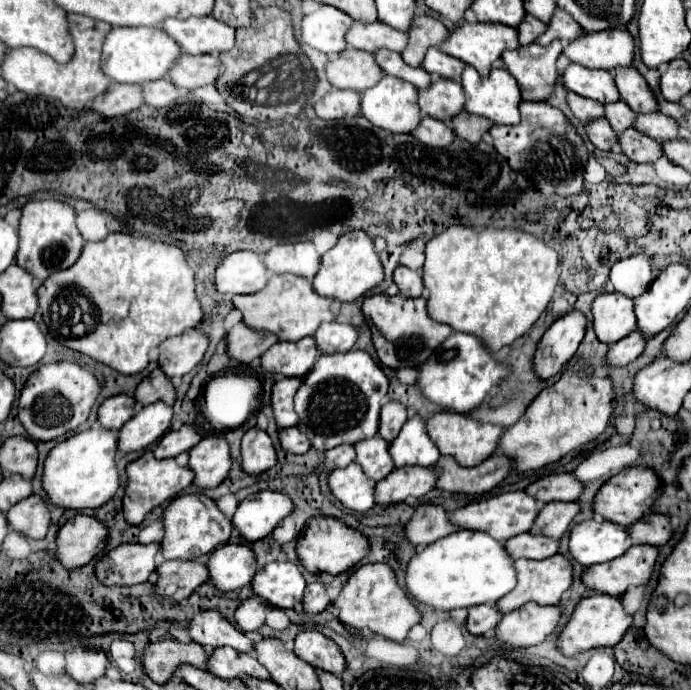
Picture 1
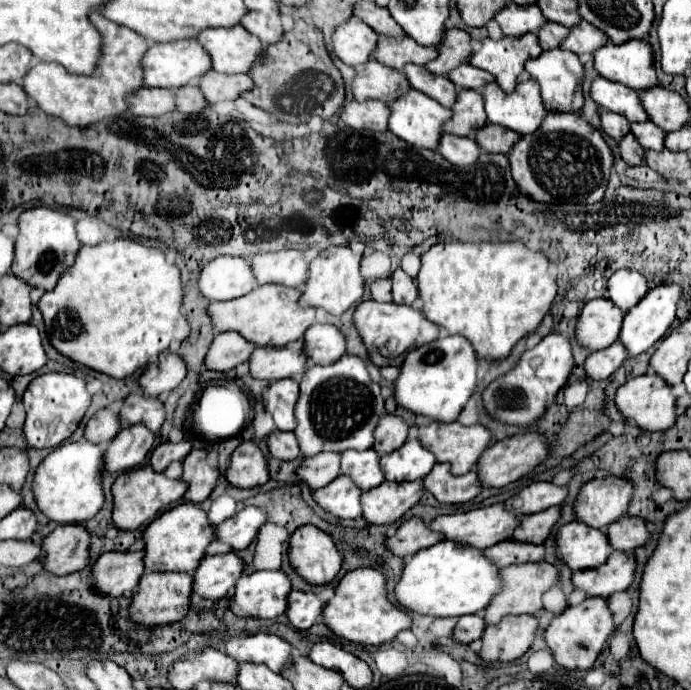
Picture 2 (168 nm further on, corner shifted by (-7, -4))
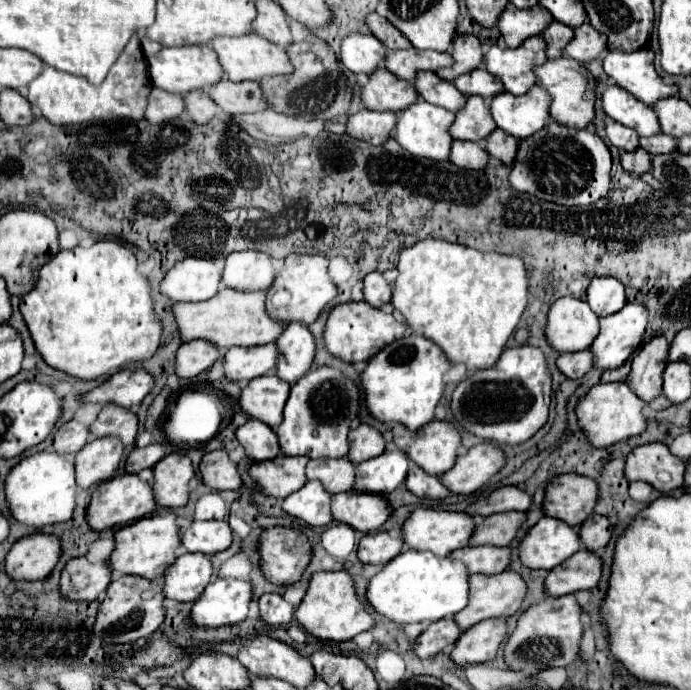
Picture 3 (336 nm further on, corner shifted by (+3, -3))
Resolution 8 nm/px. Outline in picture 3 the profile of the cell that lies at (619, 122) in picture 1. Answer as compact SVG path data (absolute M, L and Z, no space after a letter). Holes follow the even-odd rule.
M653 134L649 138L639 138L639 146L645 148L649 154L665 154L665 152L673 152L673 144L675 138L667 136L667 134Z

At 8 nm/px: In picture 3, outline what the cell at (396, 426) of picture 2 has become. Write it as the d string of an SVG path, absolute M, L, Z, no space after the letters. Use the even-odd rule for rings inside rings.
M359 424L355 430L351 430L349 444L351 444L349 458L353 458L355 464L369 460L369 458L375 458L385 450L383 434L369 424Z

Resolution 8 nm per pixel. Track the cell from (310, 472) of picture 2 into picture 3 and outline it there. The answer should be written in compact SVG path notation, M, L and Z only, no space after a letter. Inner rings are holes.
M279 456L267 462L259 462L251 466L251 476L257 480L257 484L273 498L283 500L289 494L297 492L305 482L305 466L309 462L309 456Z

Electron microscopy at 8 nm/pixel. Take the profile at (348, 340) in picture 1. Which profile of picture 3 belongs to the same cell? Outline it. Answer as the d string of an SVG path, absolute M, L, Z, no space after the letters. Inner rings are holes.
M291 322L277 338L277 348L281 348L281 356L277 362L277 376L281 376L289 384L295 384L301 376L309 372L313 364L315 338L307 326Z

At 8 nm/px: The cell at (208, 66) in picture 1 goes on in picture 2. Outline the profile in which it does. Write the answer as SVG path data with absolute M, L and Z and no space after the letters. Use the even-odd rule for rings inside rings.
M211 69L199 79L199 87L209 103L235 101L245 91L253 89L253 79L249 75L223 75Z

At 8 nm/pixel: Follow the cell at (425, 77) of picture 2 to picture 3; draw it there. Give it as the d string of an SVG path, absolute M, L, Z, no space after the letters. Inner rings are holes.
M417 72L413 86L423 100L427 100L429 104L437 104L449 112L457 112L457 108L465 104L465 96L457 92L453 82L441 80L435 72Z

